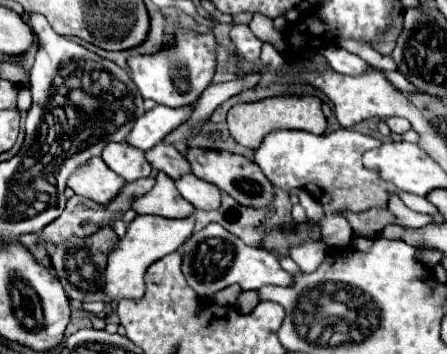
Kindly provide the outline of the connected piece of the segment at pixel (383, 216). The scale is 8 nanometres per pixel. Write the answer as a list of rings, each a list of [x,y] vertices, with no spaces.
[[[373,208],[367,212],[350,213],[347,212],[345,217],[353,228],[355,236],[363,236],[363,238],[375,238],[387,224],[391,224],[393,216],[387,208]]]

